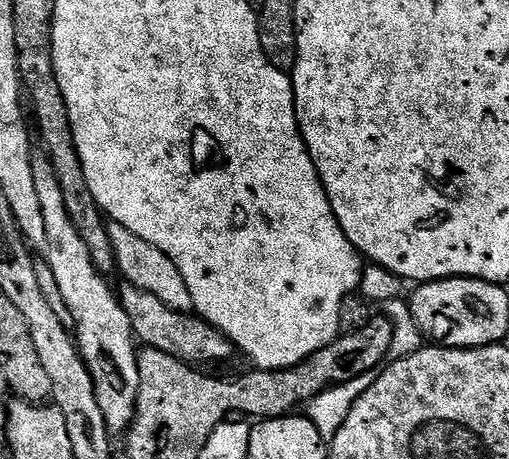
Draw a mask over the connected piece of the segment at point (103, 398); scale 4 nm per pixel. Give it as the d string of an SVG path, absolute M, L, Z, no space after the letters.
M35 154L32 170L38 201L41 202L41 215L45 218L45 259L73 314L73 335L79 345L79 355L95 380L97 402L101 405L101 414L105 414L107 429L113 434L126 433L135 421L139 393L139 352L135 333L131 331L129 314L125 314L116 289L111 289L103 281L106 280L104 273L93 266L89 246L85 246L85 238L77 234L77 226L73 226L69 210L65 210L65 194L61 194L61 182L57 182L51 159L46 154Z

